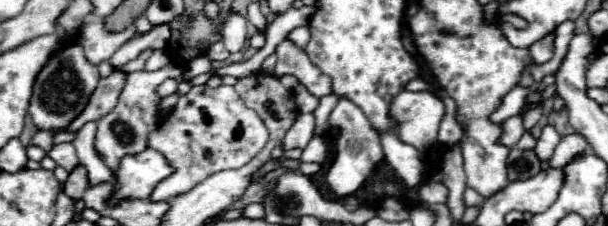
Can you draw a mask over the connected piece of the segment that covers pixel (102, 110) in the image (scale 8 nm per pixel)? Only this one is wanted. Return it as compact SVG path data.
M114 68L110 76L100 78L100 82L98 82L94 94L90 96L86 108L82 110L82 114L78 114L78 118L74 118L74 122L70 122L70 126L66 126L58 132L76 132L86 122L106 116L116 106L118 94L122 94L122 82L126 82L126 74L128 72L124 72L120 68Z

